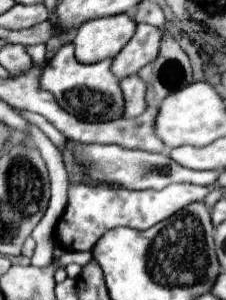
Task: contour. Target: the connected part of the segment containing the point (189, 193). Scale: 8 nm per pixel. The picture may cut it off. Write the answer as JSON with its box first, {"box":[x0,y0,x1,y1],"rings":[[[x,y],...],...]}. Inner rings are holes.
{"box":[56,183,210,251],"rings":[[[72,183],[68,185],[68,205],[56,227],[56,241],[68,251],[92,251],[96,241],[118,225],[132,225],[134,229],[150,229],[168,219],[192,201],[202,201],[210,193],[208,187],[190,183],[172,183],[160,191],[128,191],[124,187],[104,187],[104,183]]]}

